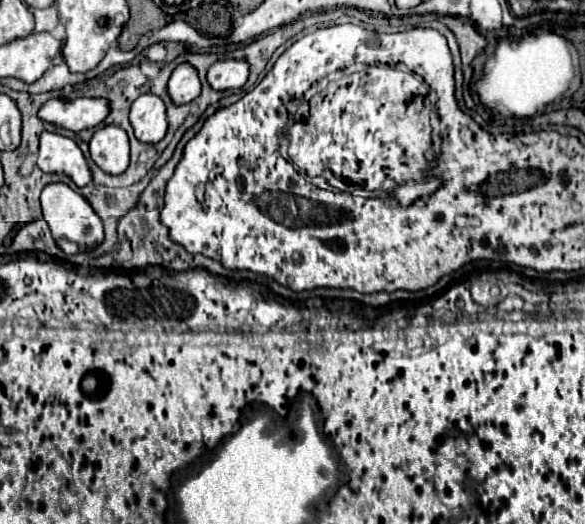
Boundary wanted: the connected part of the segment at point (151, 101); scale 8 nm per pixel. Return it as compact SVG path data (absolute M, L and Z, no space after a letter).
M141 95L135 99L129 113L135 137L141 143L159 143L167 131L165 105L155 95Z

